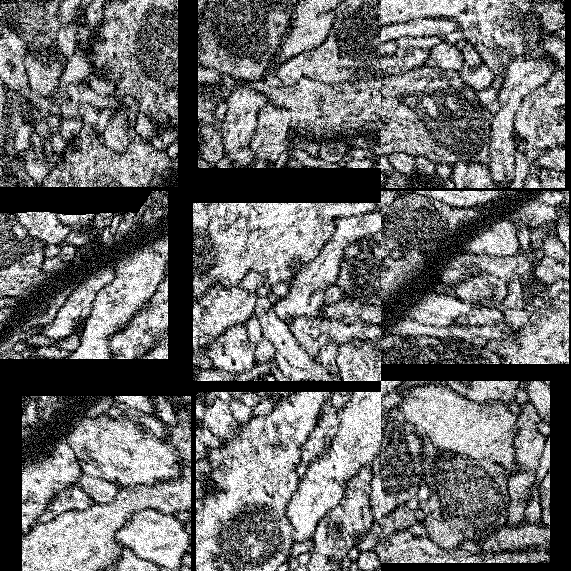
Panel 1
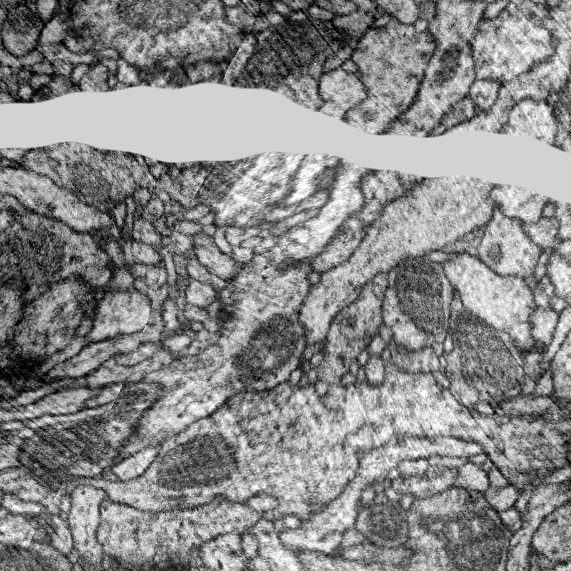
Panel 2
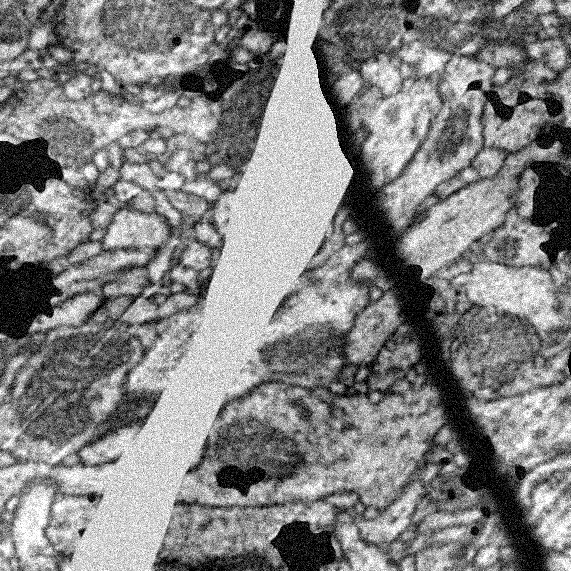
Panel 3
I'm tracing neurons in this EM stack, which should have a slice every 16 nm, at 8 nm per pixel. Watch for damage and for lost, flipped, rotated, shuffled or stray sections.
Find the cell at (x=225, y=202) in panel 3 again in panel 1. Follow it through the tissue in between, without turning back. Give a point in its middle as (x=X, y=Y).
(x=217, y=417)

